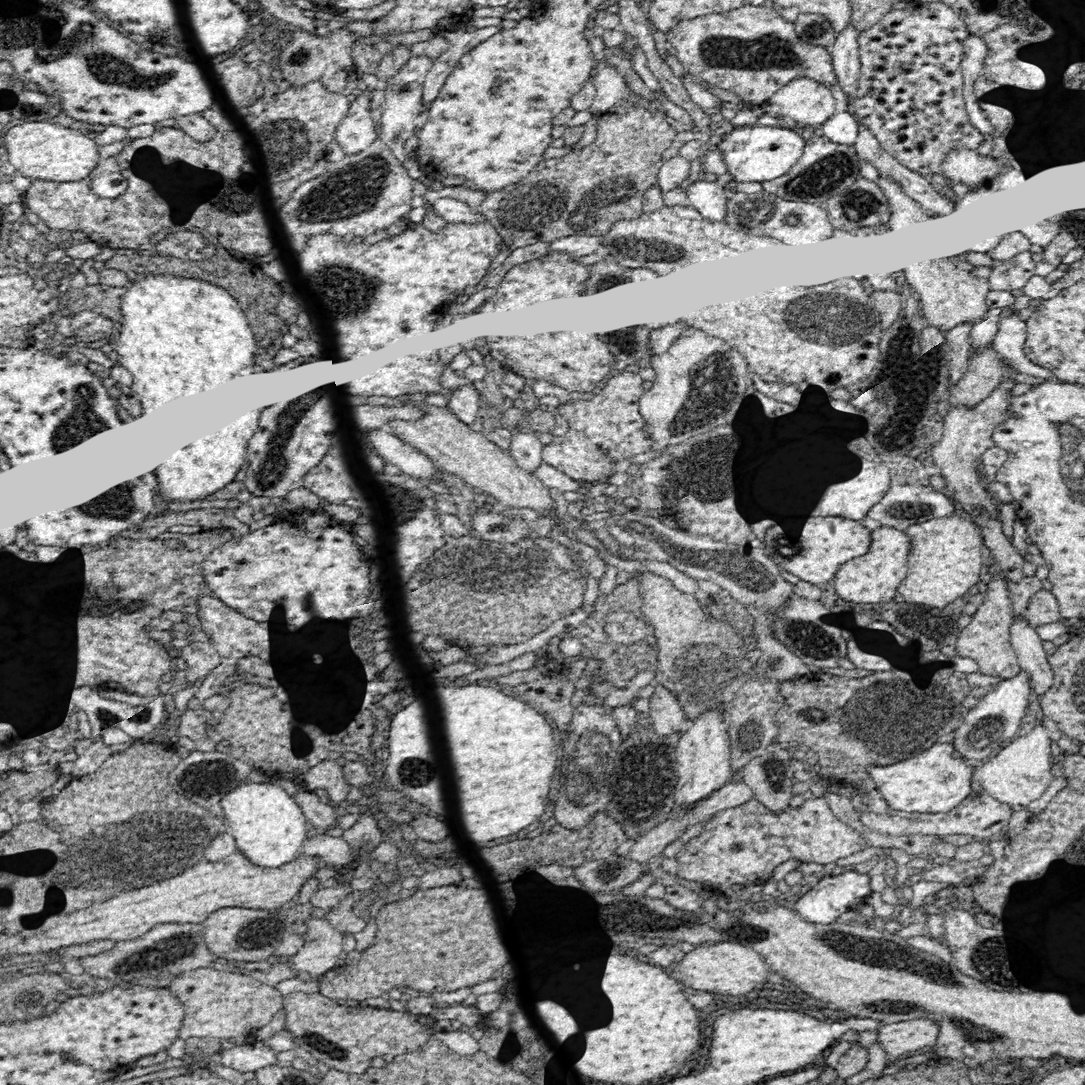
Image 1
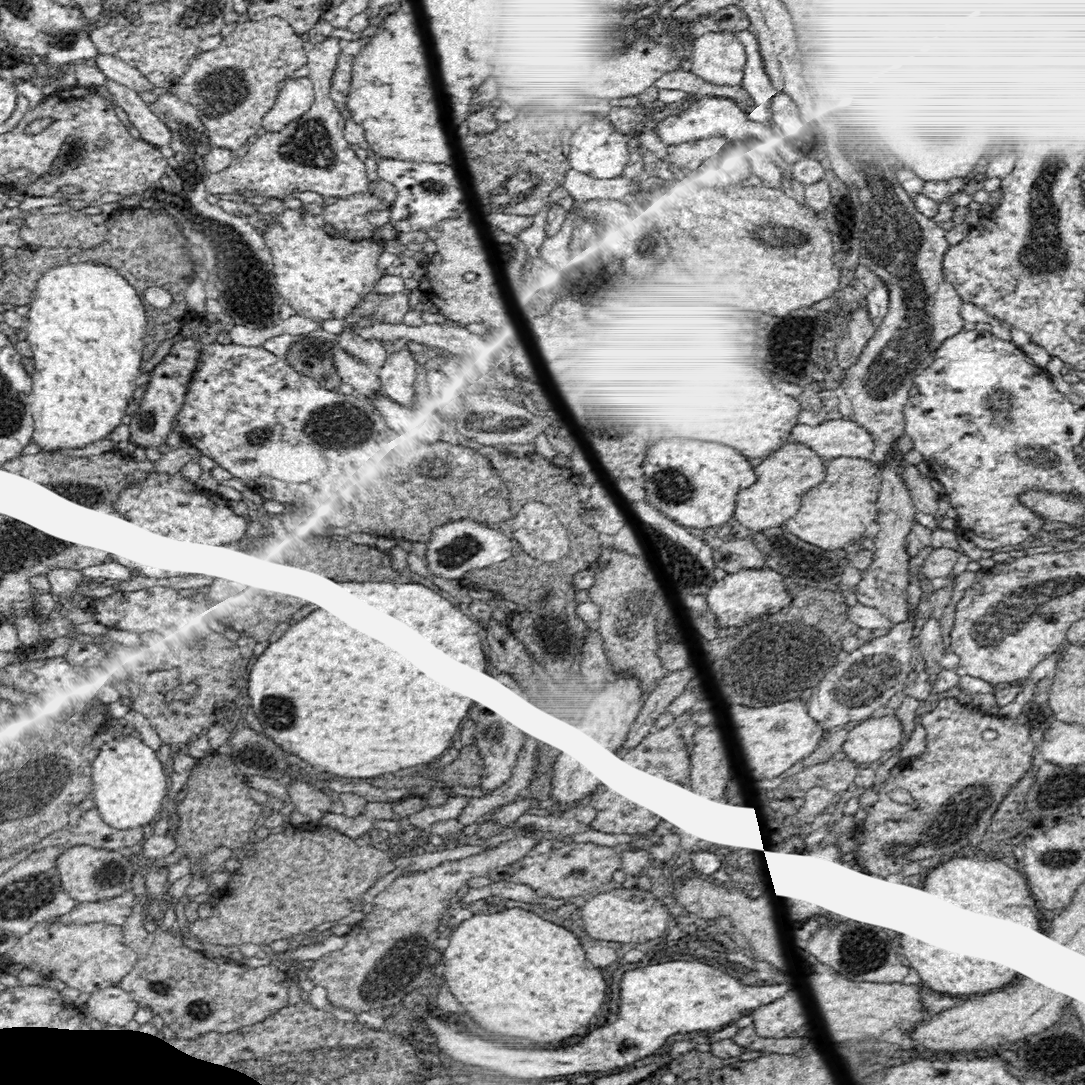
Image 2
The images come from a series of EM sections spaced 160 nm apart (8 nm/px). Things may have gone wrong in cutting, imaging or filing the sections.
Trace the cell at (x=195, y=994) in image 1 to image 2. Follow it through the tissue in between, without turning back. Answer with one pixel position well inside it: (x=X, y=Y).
(x=88, y=958)

